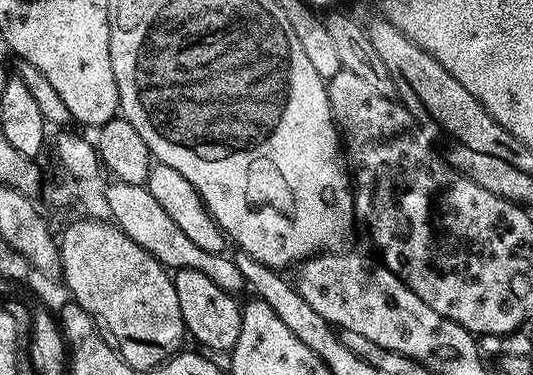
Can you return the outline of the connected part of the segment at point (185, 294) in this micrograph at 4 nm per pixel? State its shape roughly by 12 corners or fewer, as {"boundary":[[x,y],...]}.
{"boundary":[[196,269],[173,272],[189,338],[234,350],[242,307]]}

